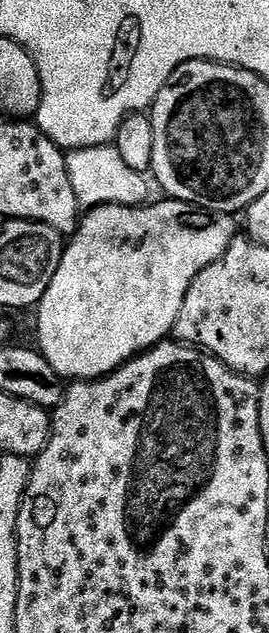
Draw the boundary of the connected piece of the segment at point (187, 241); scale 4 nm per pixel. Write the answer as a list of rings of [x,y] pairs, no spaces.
[[[163,198],[163,203],[147,202],[145,205],[125,207],[124,205],[104,205],[87,210],[81,216],[78,229],[72,238],[65,244],[60,269],[56,269],[56,277],[52,277],[52,285],[44,293],[44,297],[38,302],[36,314],[38,314],[38,344],[37,350],[46,358],[48,365],[64,381],[85,381],[87,379],[105,379],[107,375],[118,370],[119,367],[137,359],[143,351],[149,351],[157,343],[163,342],[173,332],[176,325],[176,317],[180,313],[180,305],[184,305],[184,297],[192,285],[194,278],[208,265],[212,265],[230,248],[232,241],[239,234],[240,223],[233,214],[206,211],[203,207],[194,207],[191,203],[180,203],[176,199]]]

